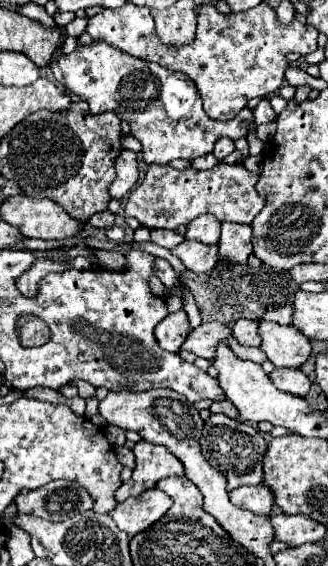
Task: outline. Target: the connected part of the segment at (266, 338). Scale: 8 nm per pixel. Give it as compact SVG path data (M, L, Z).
M259 320L261 350L275 364L275 368L299 368L311 354L311 344L293 326L271 324Z

